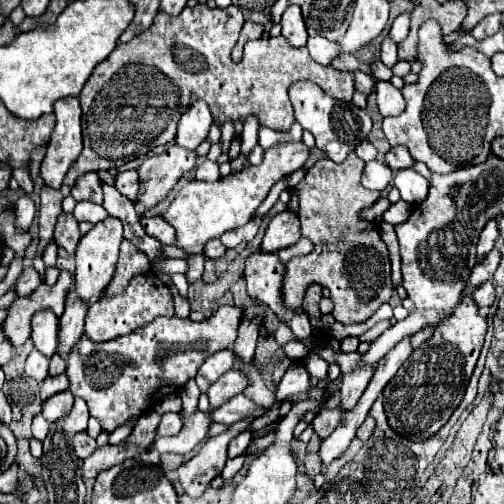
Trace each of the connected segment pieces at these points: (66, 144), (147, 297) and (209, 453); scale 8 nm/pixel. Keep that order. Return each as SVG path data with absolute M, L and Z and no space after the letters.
M67 97L54 104L56 128L52 132L48 152L40 166L40 176L46 186L60 188L66 172L82 152L82 124L78 97Z
M146 272L146 274L134 276L124 294L118 294L112 298L100 298L98 302L94 302L90 306L90 314L86 316L84 332L86 336L90 336L90 340L106 342L118 336L132 334L134 330L154 322L160 316L174 316L172 296L170 296L168 286L164 286L164 282L154 272Z
M238 422L234 426L230 426L228 432L210 438L200 452L196 452L194 458L190 458L186 464L182 464L178 468L178 480L184 488L184 492L192 498L198 498L204 494L204 490L208 488L208 484L220 476L222 466L226 464L226 448L228 442L240 434L250 422Z

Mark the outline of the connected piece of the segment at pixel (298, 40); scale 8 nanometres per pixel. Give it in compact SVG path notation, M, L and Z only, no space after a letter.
M290 4L286 8L280 26L282 26L282 36L288 40L290 46L294 46L294 48L306 46L308 34L306 34L306 26L304 26L304 20L302 20L302 14L300 14L298 6Z

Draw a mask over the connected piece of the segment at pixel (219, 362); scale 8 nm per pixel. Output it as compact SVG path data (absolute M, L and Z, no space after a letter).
M220 350L216 354L212 354L210 358L206 358L206 362L200 366L198 374L196 374L196 384L200 388L200 392L208 392L208 388L224 374L228 372L236 362L234 352L230 350Z

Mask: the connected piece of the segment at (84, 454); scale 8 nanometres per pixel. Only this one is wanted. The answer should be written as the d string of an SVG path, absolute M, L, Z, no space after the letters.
M86 432L76 434L74 436L74 450L76 450L76 456L84 460L84 458L88 458L96 450L96 440L90 438Z

